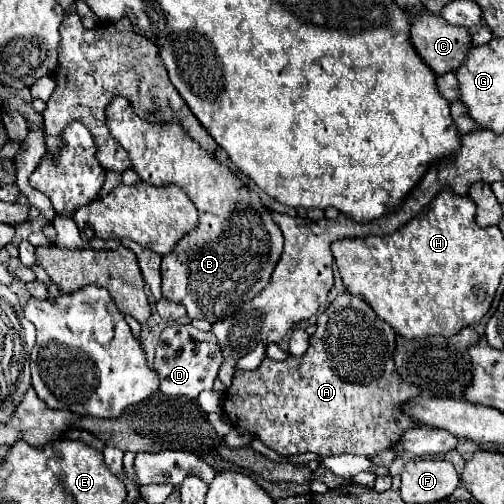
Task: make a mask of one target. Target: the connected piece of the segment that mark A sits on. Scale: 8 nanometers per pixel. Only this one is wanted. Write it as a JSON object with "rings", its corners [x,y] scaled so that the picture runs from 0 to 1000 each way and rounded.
{"rings":[[[685,579],[669,587],[629,631],[629,659],[617,667],[617,687],[605,706],[569,706],[565,714],[526,710],[502,738],[466,734],[462,766],[446,782],[442,817],[454,837],[510,865],[530,889],[558,905],[605,897],[657,905],[688,897],[736,909],[756,893],[784,885],[796,857],[808,857],[831,841],[823,829],[812,833],[812,825],[796,817],[819,790],[835,786],[839,774],[823,762],[804,762],[796,746],[788,746],[780,722],[784,667],[788,663],[780,651],[764,643],[724,595]]]}

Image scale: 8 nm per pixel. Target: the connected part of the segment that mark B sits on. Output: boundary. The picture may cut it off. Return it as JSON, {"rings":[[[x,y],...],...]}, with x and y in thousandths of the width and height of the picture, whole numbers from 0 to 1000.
{"rings":[[[228,194],[224,206],[216,206],[212,246],[232,282],[252,298],[264,337],[284,361],[304,369],[355,369],[395,421],[391,456],[355,476],[335,508],[323,508],[323,591],[363,603],[379,635],[427,643],[462,627],[526,571],[534,560],[534,532],[550,524],[562,500],[562,468],[538,437],[534,417],[450,329],[411,302],[399,302],[391,282],[351,246],[304,250],[284,242],[248,194]]]}

